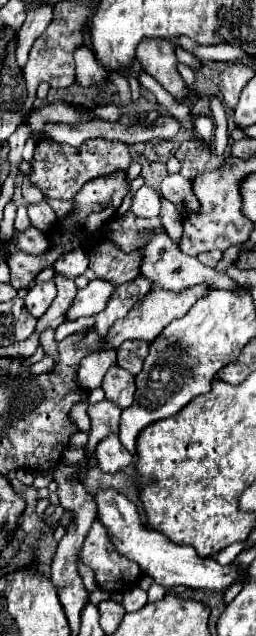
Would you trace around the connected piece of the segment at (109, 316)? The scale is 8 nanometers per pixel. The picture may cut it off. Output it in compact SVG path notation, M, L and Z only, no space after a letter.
M138 277L134 281L120 285L114 291L112 299L108 301L108 307L96 315L94 329L98 331L100 339L104 339L108 335L108 329L112 327L112 323L126 317L128 311L132 309L132 305L136 301L140 301L140 297L144 297L150 289L152 289L152 281L148 281L146 277Z

